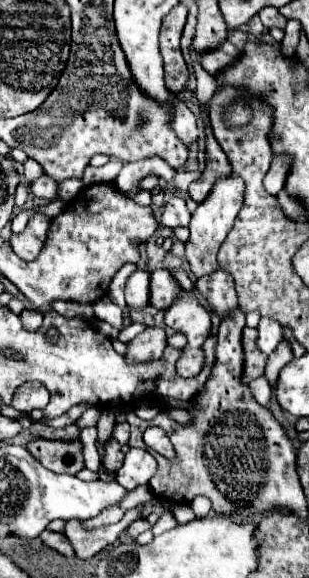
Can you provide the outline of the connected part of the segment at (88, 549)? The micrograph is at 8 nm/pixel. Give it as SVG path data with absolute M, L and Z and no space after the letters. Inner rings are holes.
M130 509L126 511L126 515L116 523L116 525L106 525L106 527L100 527L100 529L92 529L92 531L86 531L80 521L72 519L66 523L66 531L64 535L68 537L68 541L72 543L74 547L74 553L78 559L92 559L96 553L100 553L104 547L112 545L120 533L130 525L134 523L136 519L140 517L140 511L138 509Z

